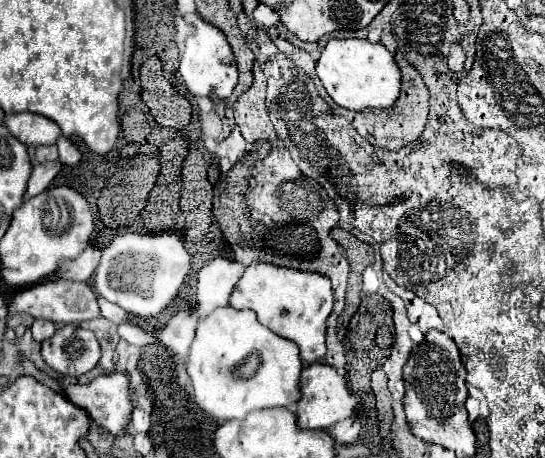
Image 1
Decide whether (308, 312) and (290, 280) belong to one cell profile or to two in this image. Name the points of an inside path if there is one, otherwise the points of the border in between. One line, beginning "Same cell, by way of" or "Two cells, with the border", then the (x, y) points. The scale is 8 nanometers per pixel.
Same cell, by way of (301, 296)

